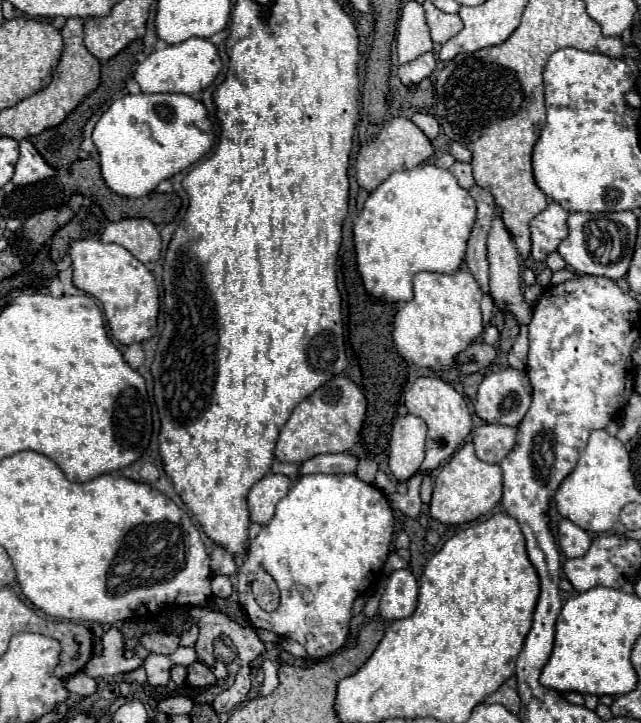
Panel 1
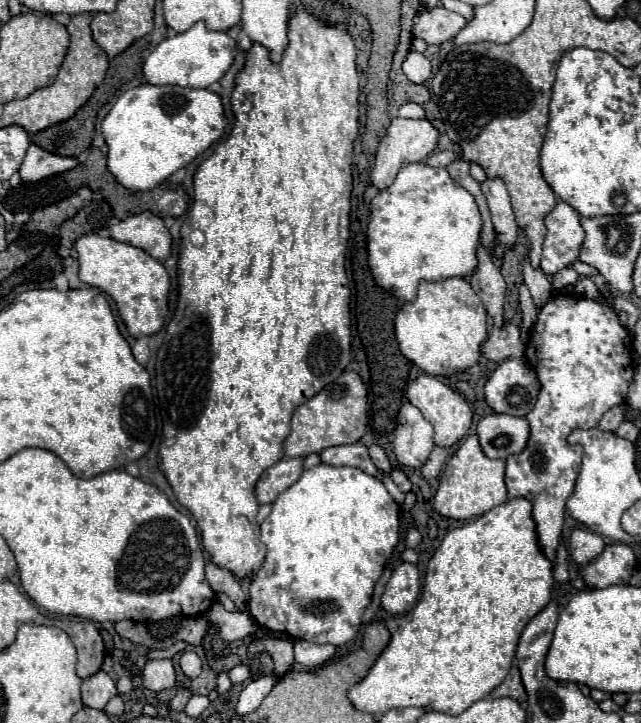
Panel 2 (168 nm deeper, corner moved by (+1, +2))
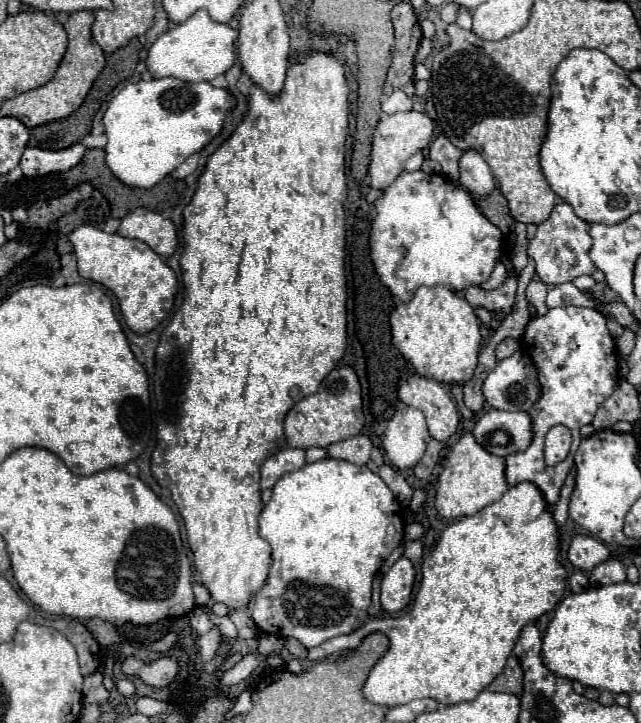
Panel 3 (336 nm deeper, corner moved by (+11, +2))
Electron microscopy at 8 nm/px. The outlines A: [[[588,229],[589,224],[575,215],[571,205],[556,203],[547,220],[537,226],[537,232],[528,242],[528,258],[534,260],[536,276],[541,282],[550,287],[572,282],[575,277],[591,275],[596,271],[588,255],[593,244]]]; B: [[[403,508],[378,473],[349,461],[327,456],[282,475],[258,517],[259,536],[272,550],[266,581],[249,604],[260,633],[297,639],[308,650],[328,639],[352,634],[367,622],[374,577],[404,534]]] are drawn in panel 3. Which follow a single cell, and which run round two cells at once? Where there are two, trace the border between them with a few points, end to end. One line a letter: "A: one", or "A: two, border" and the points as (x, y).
A: one
B: one

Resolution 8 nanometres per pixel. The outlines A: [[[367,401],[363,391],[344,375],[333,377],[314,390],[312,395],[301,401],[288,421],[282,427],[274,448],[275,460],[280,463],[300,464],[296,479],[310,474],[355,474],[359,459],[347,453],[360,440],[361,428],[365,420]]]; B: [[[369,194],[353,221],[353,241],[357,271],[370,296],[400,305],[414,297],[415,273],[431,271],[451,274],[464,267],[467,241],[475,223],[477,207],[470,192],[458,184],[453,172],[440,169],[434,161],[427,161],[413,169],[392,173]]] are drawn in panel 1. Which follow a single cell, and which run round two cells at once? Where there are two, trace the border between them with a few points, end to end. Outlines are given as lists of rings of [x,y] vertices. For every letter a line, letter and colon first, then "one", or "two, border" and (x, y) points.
A: two, border (346, 452), (315, 454), (300, 464)
B: one

